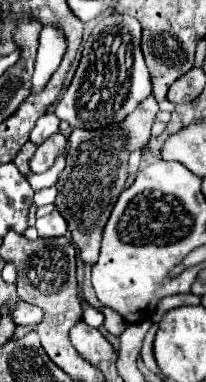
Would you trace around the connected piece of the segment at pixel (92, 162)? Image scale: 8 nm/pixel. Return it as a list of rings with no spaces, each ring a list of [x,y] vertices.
[[[155,97],[143,99],[137,109],[127,115],[123,123],[105,127],[105,129],[73,129],[69,135],[69,151],[67,151],[67,165],[57,181],[57,211],[67,219],[71,241],[79,249],[81,261],[85,265],[95,265],[99,257],[103,227],[111,215],[111,209],[125,189],[127,181],[127,159],[129,153],[135,149],[143,149],[151,137],[151,125],[159,111]]]

